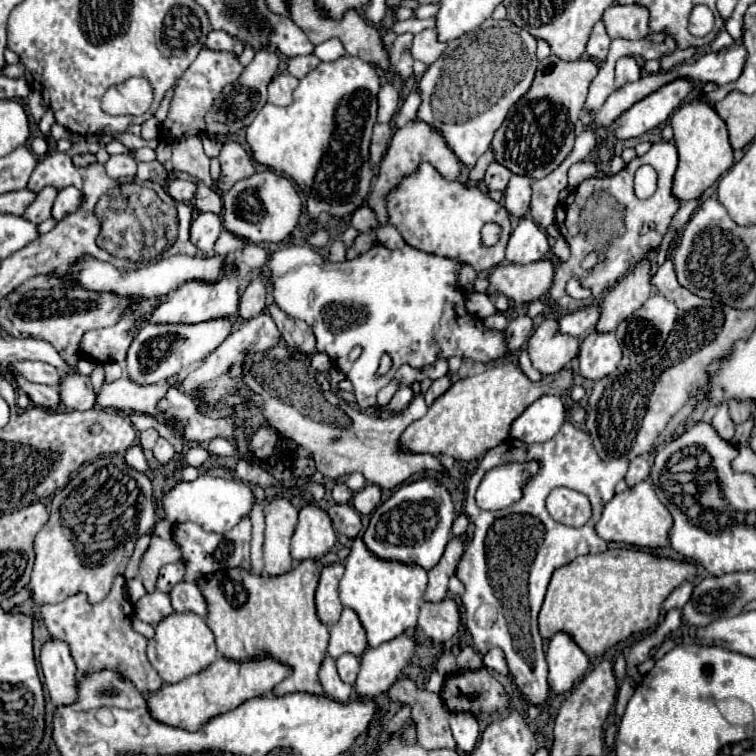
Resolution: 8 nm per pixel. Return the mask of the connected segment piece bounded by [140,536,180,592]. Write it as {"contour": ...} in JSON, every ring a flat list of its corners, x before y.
{"contour":[[156,536,150,542,150,548,140,562,140,578,146,586,146,591,153,592,156,589,158,575,164,564,178,562,178,560,180,560,180,548,176,548,172,540,162,540]]}

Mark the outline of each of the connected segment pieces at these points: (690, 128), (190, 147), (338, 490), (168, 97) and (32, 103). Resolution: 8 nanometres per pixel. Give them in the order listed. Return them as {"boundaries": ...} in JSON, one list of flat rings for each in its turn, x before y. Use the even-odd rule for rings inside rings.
{"boundaries":[[[694,98,674,112,670,126,674,130,674,142,678,150,678,170,674,174,672,194,678,202,700,198,734,164,724,122,720,116,716,116,716,110,710,104]],[[186,136,172,142,172,170,186,172,198,176,209,188,213,188,214,181,210,174,210,158,202,150,202,142,198,136]],[[338,484,338,486,332,490,332,498,334,498,334,502,338,502,338,504,350,504,350,502,352,502,352,496,354,496,354,492,352,492,346,484]],[[175,87,171,88,166,93,164,99,162,100,162,102,161,102,159,108,158,108,158,110,154,114,154,116,157,118,157,120,160,123,163,123,164,120,166,119,166,117,167,117,170,102,172,100,173,95,174,95,174,90,175,90]],[[36,90,30,92,30,96,28,96,28,106,30,106,30,114,32,114,32,118,34,118,36,122,40,122,42,114,46,112,46,106,42,104,42,98,40,98,40,94,38,94]]]}

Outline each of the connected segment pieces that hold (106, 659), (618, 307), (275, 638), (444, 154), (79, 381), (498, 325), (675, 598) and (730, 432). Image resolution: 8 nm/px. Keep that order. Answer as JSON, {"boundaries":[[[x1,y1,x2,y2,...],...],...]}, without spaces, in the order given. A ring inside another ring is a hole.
{"boundaries":[[[124,576,114,580,110,594,100,604,88,604,86,596,76,594,58,604,44,604,42,620,52,638,70,646,78,674,88,676,100,670,114,670,124,680,130,680,142,694,152,694,162,686,158,672,146,658,148,640,132,630,132,602,126,592]],[[642,260,628,276,624,276,602,300,596,332,614,332,616,326,632,316,650,296,650,264]],[[304,560,288,574,276,578,256,576,244,570,228,570,218,572,208,582,198,584,204,598,208,600,206,624,216,636,220,656,230,662,248,662,270,656,292,670,284,682,272,688,274,696,284,696,292,692,320,696,324,692,318,670,327,655,329,632,316,614,314,592,318,586,318,578,320,568,316,566,316,562],[234,584,240,584,248,592,248,600,240,608,234,608,228,600,228,588]],[[414,120,406,128,396,130,394,136,392,136,392,142,388,146,388,152,386,152,382,164,380,164,378,180,376,180,376,184,372,188,372,194,368,198,368,208,374,210,376,220,380,224,388,224,388,210,386,210,386,196,388,196,388,192,398,188,402,178,414,174,418,170,420,162,432,164,440,172,440,176,450,180,450,182,460,178,460,162,456,160,454,152,444,144,444,140,440,140,440,134,432,132,432,128,428,128,428,124,416,124,416,120]],[[76,371,62,376,60,380,60,400,70,410,92,410,94,408,94,390,89,377]],[[488,316,488,318,482,318,482,324,484,324,484,328,488,328,488,330,504,332,508,320,506,320,506,316]],[[690,582,680,584,680,586,666,598,666,602,664,602,664,610,668,612,668,610,674,610,674,608,682,608,682,606,690,600,692,588,694,588,694,586,692,586]],[[724,402,722,406,718,406,716,416,712,418,712,426,714,426,714,430,718,432,718,436,720,436,722,440,726,440,726,442,732,440,736,426,732,424,732,420,730,420,730,416,728,416,728,404,726,404,726,402]]]}

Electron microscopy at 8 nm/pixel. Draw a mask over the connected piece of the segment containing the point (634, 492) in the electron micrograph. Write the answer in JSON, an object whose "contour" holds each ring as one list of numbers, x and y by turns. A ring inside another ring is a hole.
{"contour":[[640,482,636,488,628,488,622,494,616,494,602,512,600,522,596,524,596,532,606,542,622,542,638,548,664,548,670,544,668,532,672,528,672,514,666,510,666,506,658,500,654,494,654,488,650,482]]}

